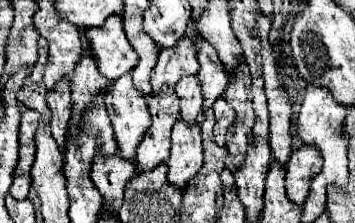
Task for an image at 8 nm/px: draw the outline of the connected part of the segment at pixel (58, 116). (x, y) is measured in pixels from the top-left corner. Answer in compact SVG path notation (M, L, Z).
M60 81L58 89L54 89L54 93L48 93L48 107L52 111L52 121L50 121L52 137L56 139L60 151L64 153L66 137L68 137L68 119L72 111L68 81Z

